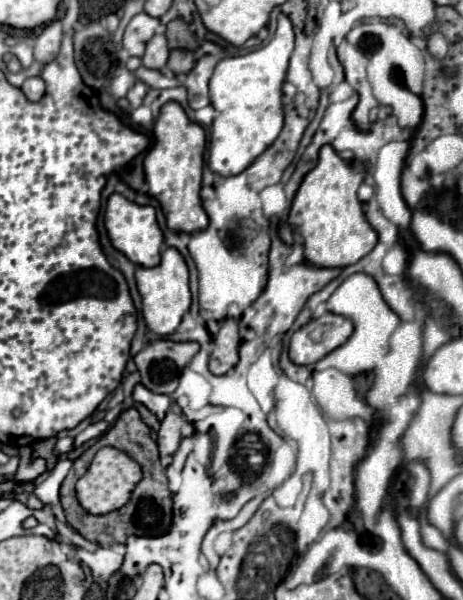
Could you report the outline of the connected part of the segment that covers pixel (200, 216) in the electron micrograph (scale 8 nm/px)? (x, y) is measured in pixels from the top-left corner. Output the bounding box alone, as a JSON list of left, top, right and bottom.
[144,101,208,233]

